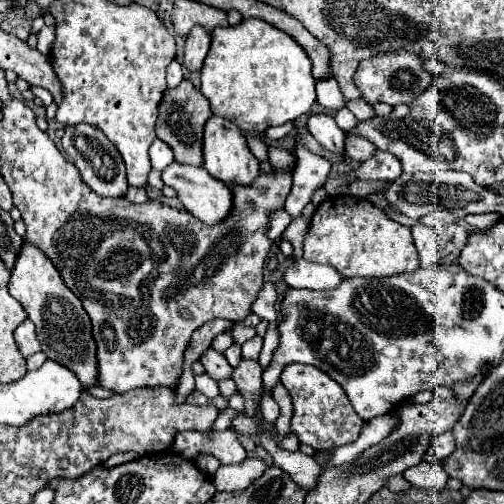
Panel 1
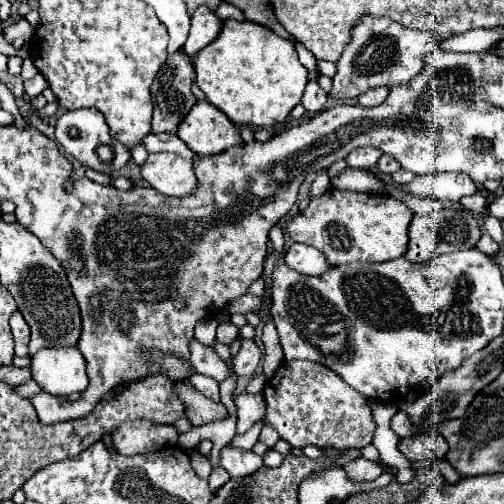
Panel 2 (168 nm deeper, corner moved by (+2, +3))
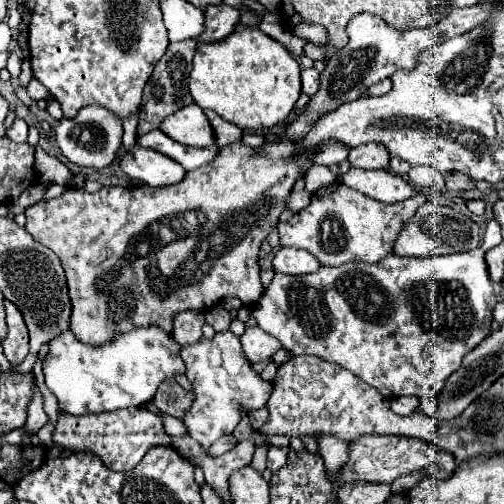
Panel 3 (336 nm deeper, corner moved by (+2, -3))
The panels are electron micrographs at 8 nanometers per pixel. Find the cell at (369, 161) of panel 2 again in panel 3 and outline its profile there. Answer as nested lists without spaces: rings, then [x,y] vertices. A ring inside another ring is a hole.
[[[361,144],[359,148],[349,150],[349,162],[353,168],[363,168],[363,170],[379,170],[387,168],[389,164],[389,154],[387,148],[381,144]]]

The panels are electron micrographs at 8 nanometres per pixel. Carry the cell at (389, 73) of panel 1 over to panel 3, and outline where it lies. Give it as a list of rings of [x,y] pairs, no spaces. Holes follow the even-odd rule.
[[[475,4],[469,8],[451,10],[447,16],[435,20],[435,24],[431,24],[429,28],[405,30],[405,32],[397,32],[395,28],[387,26],[381,18],[371,16],[371,14],[355,16],[347,26],[347,32],[351,38],[349,44],[343,50],[339,50],[339,54],[335,54],[329,62],[325,62],[317,96],[311,96],[305,110],[287,126],[287,130],[279,136],[279,140],[283,140],[283,142],[285,140],[291,140],[291,142],[301,140],[309,132],[309,128],[315,124],[317,118],[339,108],[341,104],[347,104],[347,102],[361,98],[369,86],[381,82],[383,78],[389,78],[399,68],[413,68],[417,62],[417,54],[435,46],[437,42],[441,42],[443,34],[461,36],[469,28],[483,24],[489,18],[489,14],[491,14],[491,4]]]

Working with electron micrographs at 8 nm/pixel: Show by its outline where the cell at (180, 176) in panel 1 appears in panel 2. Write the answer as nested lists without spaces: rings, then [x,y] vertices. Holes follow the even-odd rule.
[[[171,152],[149,154],[141,174],[155,190],[175,198],[195,194],[199,186],[199,180],[195,178],[193,160],[179,158]]]

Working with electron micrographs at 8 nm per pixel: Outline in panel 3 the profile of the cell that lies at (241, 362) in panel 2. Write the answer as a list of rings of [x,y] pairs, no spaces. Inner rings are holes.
[[[247,328],[241,336],[241,344],[251,364],[259,360],[269,360],[281,348],[281,344],[261,328]]]

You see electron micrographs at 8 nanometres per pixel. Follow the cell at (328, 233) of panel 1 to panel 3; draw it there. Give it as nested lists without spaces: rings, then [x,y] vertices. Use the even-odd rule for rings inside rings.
[[[333,182],[319,188],[307,208],[299,210],[291,220],[277,224],[281,246],[295,246],[311,252],[323,266],[341,266],[345,262],[379,262],[393,252],[395,238],[403,224],[415,214],[415,210],[425,202],[423,194],[397,204],[377,202],[345,184]]]

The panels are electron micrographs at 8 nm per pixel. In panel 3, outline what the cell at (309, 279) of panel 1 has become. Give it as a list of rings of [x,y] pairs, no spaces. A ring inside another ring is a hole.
[[[279,248],[273,258],[273,270],[281,274],[311,274],[319,270],[319,260],[307,250]]]

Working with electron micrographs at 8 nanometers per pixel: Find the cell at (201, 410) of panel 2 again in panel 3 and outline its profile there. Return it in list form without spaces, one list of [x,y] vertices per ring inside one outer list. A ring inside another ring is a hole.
[[[163,380],[155,392],[155,406],[175,418],[181,418],[191,408],[191,400],[191,390],[185,390],[177,380]]]

